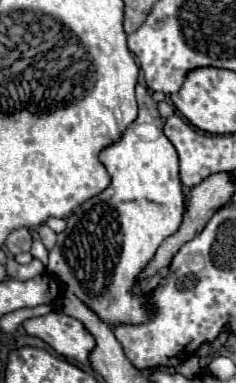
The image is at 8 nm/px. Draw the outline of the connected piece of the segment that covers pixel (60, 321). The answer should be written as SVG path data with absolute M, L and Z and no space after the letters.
M49 312L39 318L29 318L23 328L27 334L47 342L59 356L89 364L87 356L93 350L95 340L89 332L85 332L83 324L77 318L71 318L63 312Z

